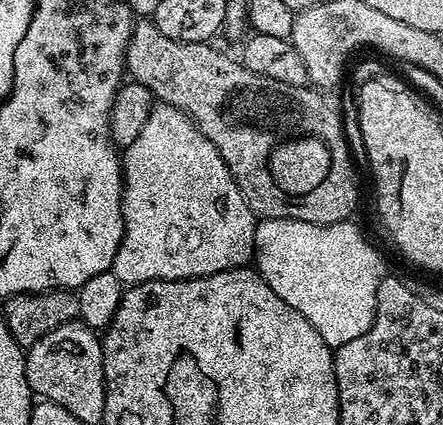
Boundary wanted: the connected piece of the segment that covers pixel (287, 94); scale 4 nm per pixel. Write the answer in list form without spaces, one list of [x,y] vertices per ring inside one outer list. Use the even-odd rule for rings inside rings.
[[[140,20],[133,25],[132,35],[124,53],[124,68],[131,81],[142,84],[146,89],[151,90],[161,103],[178,108],[196,123],[197,128],[208,137],[210,144],[214,144],[214,148],[218,148],[222,160],[230,168],[230,172],[234,176],[238,188],[244,194],[244,199],[248,201],[248,207],[252,209],[253,214],[261,219],[293,218],[294,220],[302,220],[310,224],[322,224],[323,226],[349,221],[353,217],[352,213],[355,212],[356,205],[360,202],[360,182],[356,179],[355,168],[352,167],[352,154],[348,151],[347,140],[344,139],[344,126],[340,123],[339,112],[320,95],[323,93],[319,89],[308,86],[291,86],[290,84],[282,84],[278,80],[270,80],[258,72],[250,72],[250,68],[246,68],[243,61],[236,59],[235,62],[230,55],[223,54],[222,51],[215,50],[214,47],[215,45],[207,42],[170,40],[170,36],[158,32],[155,21]]]

